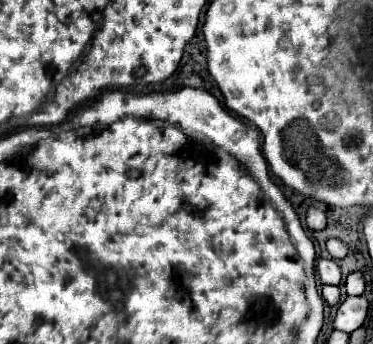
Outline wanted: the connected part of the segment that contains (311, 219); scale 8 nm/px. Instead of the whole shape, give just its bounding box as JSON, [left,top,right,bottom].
[306,208,326,230]

